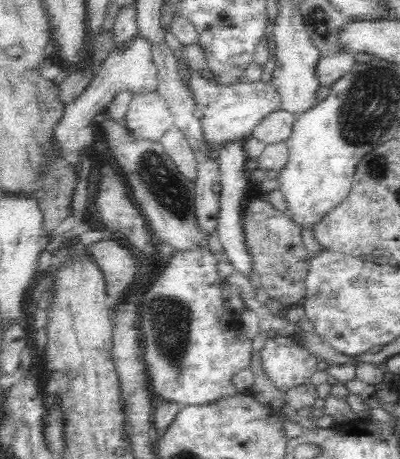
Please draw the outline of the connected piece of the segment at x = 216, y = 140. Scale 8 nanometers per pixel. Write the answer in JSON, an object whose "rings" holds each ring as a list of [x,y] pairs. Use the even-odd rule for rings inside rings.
{"rings":[[[170,30],[164,36],[168,40],[174,56],[180,60],[180,65],[187,72],[187,80],[195,98],[195,107],[202,112],[199,118],[201,143],[205,145],[207,151],[222,149],[234,141],[242,141],[244,137],[252,133],[253,125],[262,116],[279,108],[278,94],[270,82],[264,83],[261,79],[251,82],[246,79],[244,82],[228,83],[228,85],[220,82],[212,83],[200,73],[200,70],[194,69],[190,65],[184,56],[184,43]]]}

